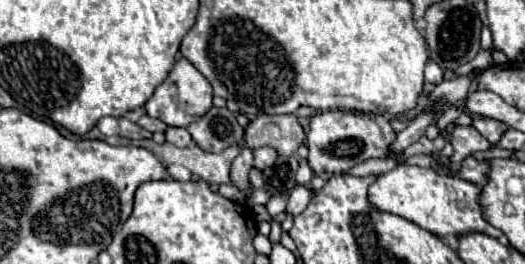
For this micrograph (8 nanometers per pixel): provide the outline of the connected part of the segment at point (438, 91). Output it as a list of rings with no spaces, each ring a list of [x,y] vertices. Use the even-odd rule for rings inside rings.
[[[458,77],[454,81],[442,81],[430,93],[430,103],[438,97],[450,97],[450,105],[458,103],[458,101],[464,101],[466,95],[468,95],[468,87],[470,87],[470,77]]]

